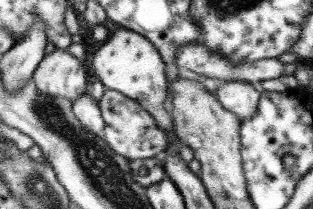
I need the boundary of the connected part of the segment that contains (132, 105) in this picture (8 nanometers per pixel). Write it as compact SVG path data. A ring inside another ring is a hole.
M105 88L98 105L104 119L103 138L115 154L120 154L131 161L157 157L168 148L167 134L155 124L153 116L136 100Z

